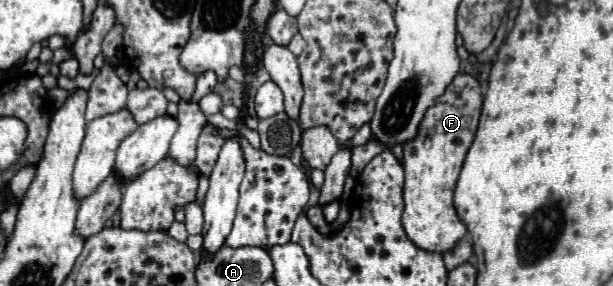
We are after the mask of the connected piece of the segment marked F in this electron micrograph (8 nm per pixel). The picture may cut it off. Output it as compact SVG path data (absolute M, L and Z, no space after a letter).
M458 74L436 104L426 112L414 140L404 144L404 216L402 224L408 238L422 250L446 252L464 234L466 226L454 210L454 186L464 164L464 156L474 140L482 110L482 90L474 76Z

